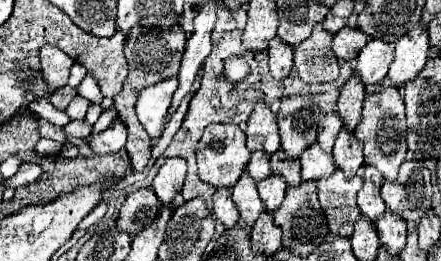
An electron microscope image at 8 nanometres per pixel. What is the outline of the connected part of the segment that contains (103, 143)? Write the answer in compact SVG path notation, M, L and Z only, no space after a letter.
M118 118L105 132L93 136L93 138L89 140L89 146L91 146L91 150L97 152L97 154L118 152L125 147L127 136L125 124Z

